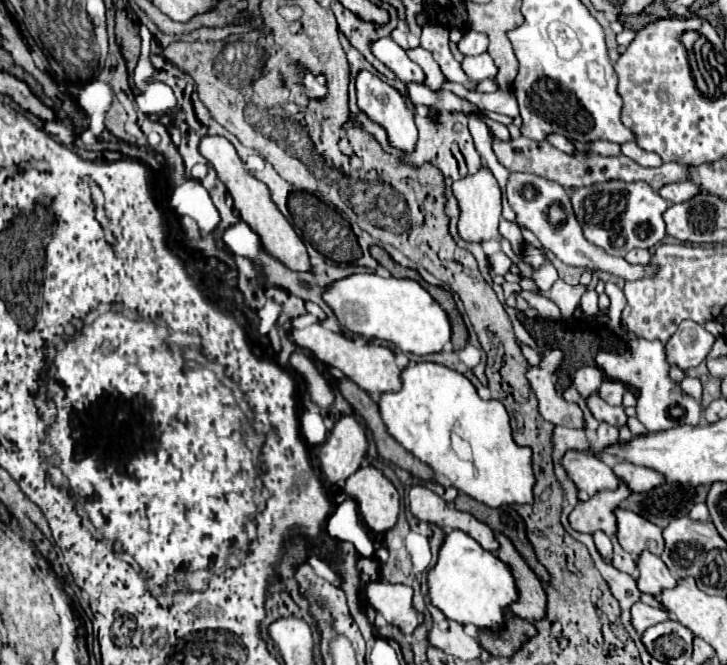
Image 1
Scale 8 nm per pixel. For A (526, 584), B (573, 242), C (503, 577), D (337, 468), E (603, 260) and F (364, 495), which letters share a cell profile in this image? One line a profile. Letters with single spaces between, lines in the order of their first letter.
A
B E
C
D
F

